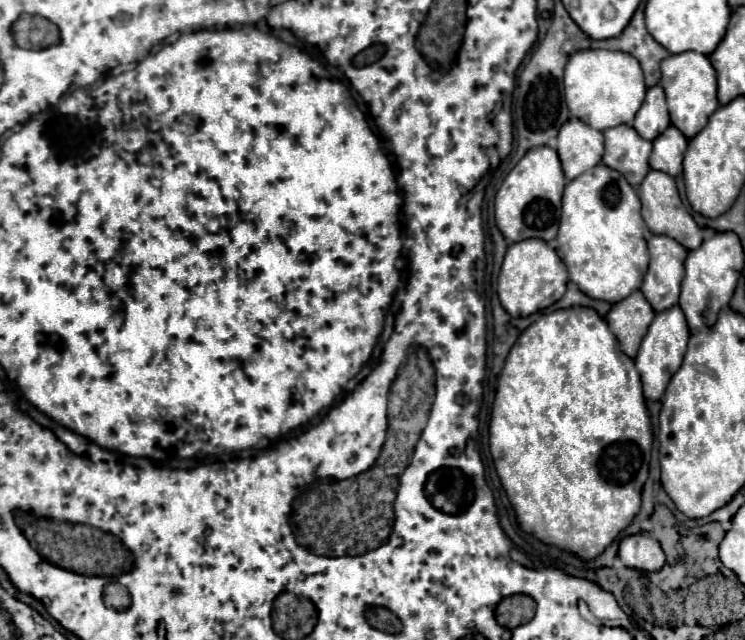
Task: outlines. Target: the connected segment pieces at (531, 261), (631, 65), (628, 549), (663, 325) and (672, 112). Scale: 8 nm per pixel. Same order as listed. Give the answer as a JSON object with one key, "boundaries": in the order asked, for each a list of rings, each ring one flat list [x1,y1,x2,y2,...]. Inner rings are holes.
{"boundaries":[[[525,239,519,243,513,243,507,253,505,261,501,265,499,273,499,287,497,295,501,301,501,307,511,317,529,317,531,313,537,313,541,309,547,309,555,301,559,301,567,287,567,269,553,247,543,243,541,239]],[[579,51,571,55,565,66,565,104,570,115,597,131,633,123,633,117,645,99,645,91,647,87,639,61,621,51]],[[647,533,625,537,619,545,619,557,627,567,647,573,655,573,665,565,663,549]],[[671,307,671,309,655,315,647,335,643,337,639,353,635,357,635,367,641,377,643,395,647,401,659,401,663,397,671,375,679,369,679,363,683,361,687,341,689,341,689,327,687,327,687,321,683,319,683,311,679,311,679,307]],[[685,51,679,55,669,55,661,63,661,87,667,95,667,109,671,123,687,137,695,137,705,125,713,111,719,107,717,101,717,75,709,63,709,57,697,51]]]}

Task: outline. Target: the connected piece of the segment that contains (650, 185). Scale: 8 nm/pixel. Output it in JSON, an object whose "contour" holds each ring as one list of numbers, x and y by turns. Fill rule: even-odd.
{"contour":[[649,171,637,191,639,191,641,205,643,205,641,215,643,215,645,223,647,223,647,227,651,229,651,233,655,233,655,235,667,235,667,237,679,241,689,251,697,249,703,243,703,233,697,227,697,223,693,221,693,217,687,213,687,209,683,207,673,177,669,177,663,171]]}

